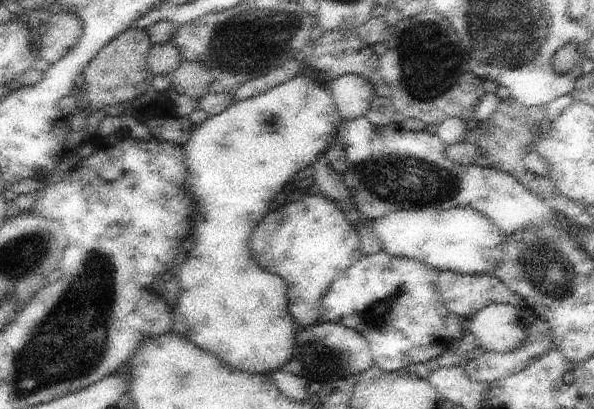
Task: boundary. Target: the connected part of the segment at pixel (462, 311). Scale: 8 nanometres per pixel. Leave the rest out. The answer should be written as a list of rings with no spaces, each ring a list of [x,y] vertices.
[[[450,270],[440,272],[438,291],[442,303],[450,312],[455,313],[463,320],[472,319],[484,307],[495,304],[510,304],[514,307],[525,307],[524,299],[512,291],[496,274],[470,275],[456,273]]]

